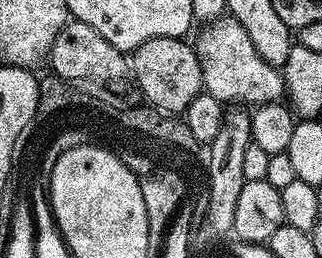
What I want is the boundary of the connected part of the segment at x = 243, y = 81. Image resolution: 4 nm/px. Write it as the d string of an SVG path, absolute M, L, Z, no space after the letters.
M222 17L204 31L207 32L200 37L199 43L194 44L194 49L199 55L206 94L217 97L224 105L258 105L274 103L284 98L285 86L280 68L266 63L261 53L253 49L249 33L241 29L237 20Z

